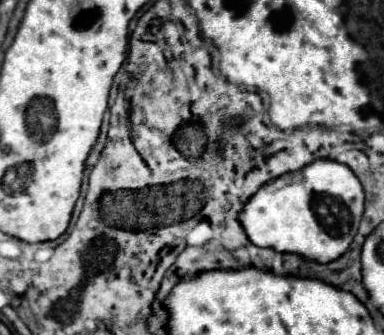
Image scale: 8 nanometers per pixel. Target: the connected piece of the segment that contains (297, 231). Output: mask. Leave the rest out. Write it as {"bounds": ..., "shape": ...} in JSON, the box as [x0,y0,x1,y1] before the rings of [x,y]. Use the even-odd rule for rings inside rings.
{"bounds":[239,159,363,263],"shape":[[[319,159],[263,185],[243,207],[239,221],[257,247],[295,253],[315,263],[331,263],[349,249],[359,229],[363,203],[363,187],[355,173],[343,163]]]}

